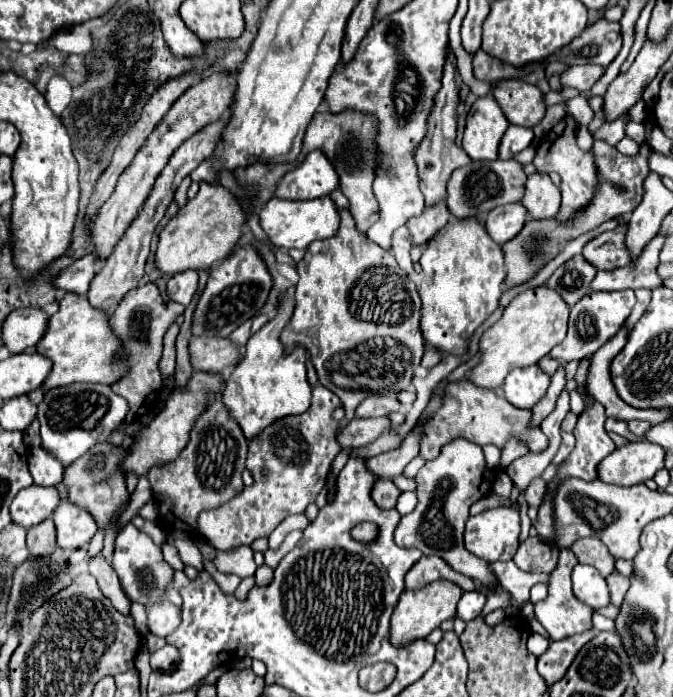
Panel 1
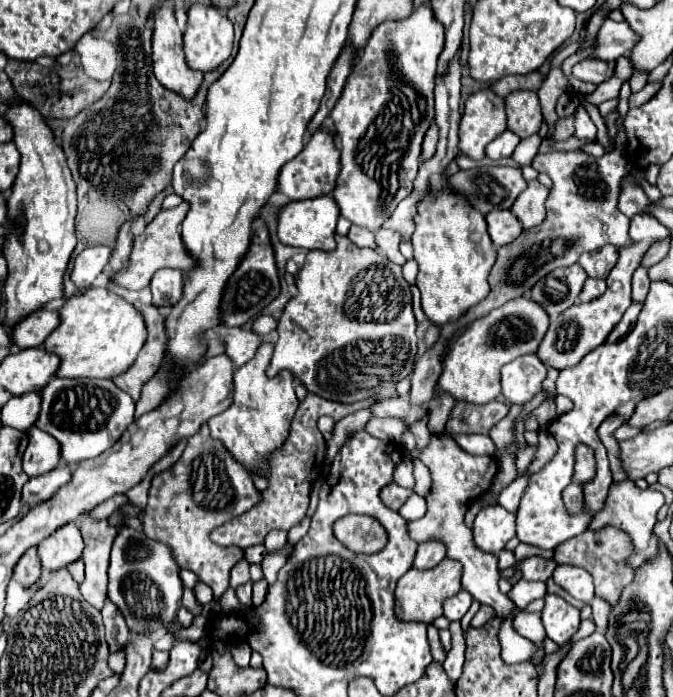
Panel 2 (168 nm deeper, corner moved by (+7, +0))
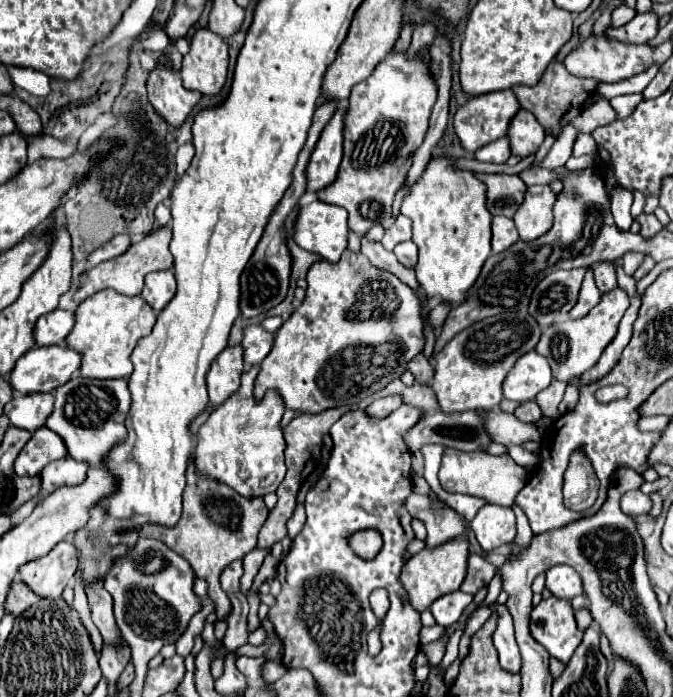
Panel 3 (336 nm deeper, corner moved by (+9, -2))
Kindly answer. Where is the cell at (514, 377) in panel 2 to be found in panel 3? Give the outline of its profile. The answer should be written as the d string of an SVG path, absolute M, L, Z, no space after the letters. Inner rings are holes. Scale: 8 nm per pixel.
M529 351L517 359L513 369L503 381L503 393L507 399L523 403L531 401L539 391L551 383L551 369L543 355Z

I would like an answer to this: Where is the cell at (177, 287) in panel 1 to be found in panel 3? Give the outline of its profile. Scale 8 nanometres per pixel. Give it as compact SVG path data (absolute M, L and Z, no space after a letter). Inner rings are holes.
M173 268L169 271L155 271L145 277L145 289L141 297L151 303L151 307L159 313L175 295L177 283Z

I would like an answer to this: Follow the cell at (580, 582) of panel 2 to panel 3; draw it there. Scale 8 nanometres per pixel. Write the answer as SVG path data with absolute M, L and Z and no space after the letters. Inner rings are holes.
M557 565L545 571L547 579L545 579L545 587L561 599L573 599L575 595L583 593L583 585L581 585L581 577L579 573L569 567L569 565Z

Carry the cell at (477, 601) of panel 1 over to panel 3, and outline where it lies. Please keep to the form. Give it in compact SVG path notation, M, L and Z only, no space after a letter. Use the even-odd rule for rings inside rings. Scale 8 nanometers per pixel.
M455 591L455 593L447 593L443 597L439 597L437 601L433 601L431 605L431 613L435 617L435 621L443 627L453 625L455 621L459 621L461 613L465 611L465 607L473 601L473 595L463 593L463 591Z

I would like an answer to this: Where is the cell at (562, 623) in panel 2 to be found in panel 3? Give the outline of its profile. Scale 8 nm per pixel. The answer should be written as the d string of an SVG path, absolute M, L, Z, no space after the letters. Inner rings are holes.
M549 597L533 607L529 617L531 637L545 647L549 657L567 663L581 643L583 631L577 629L573 607L567 599Z

